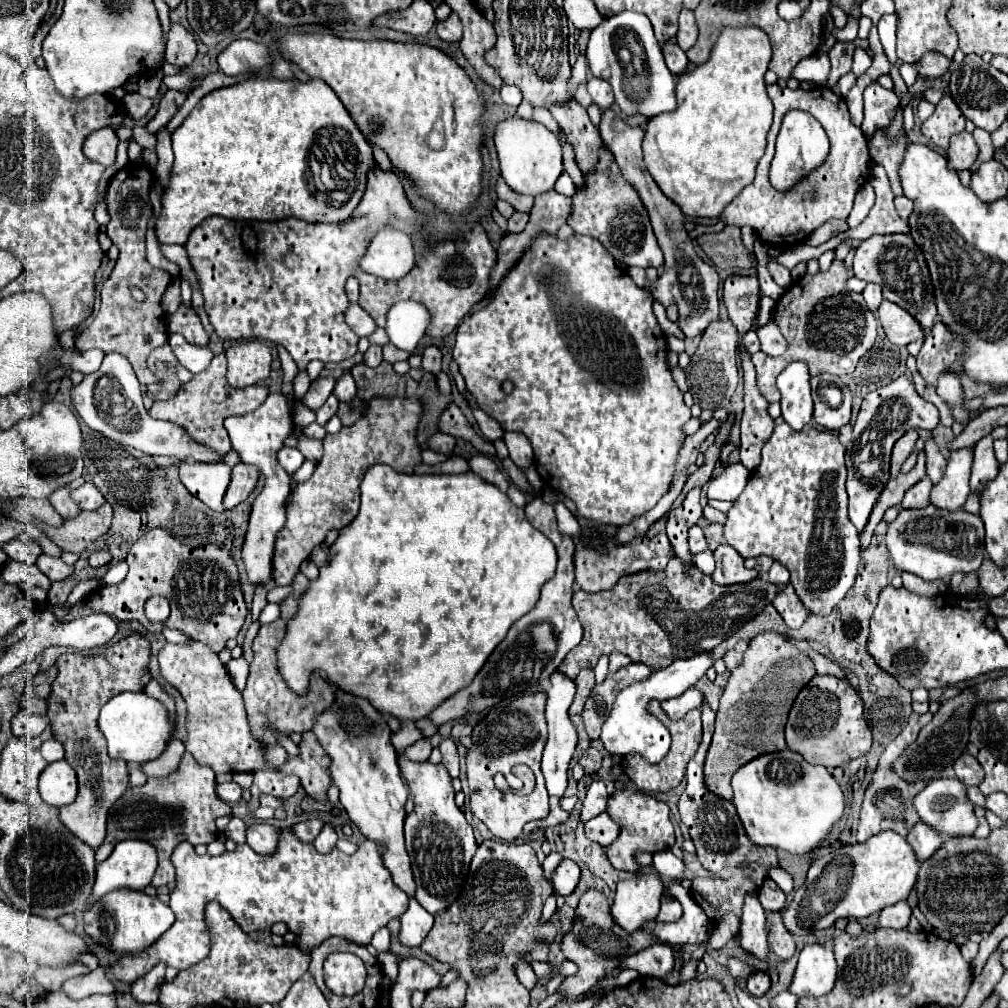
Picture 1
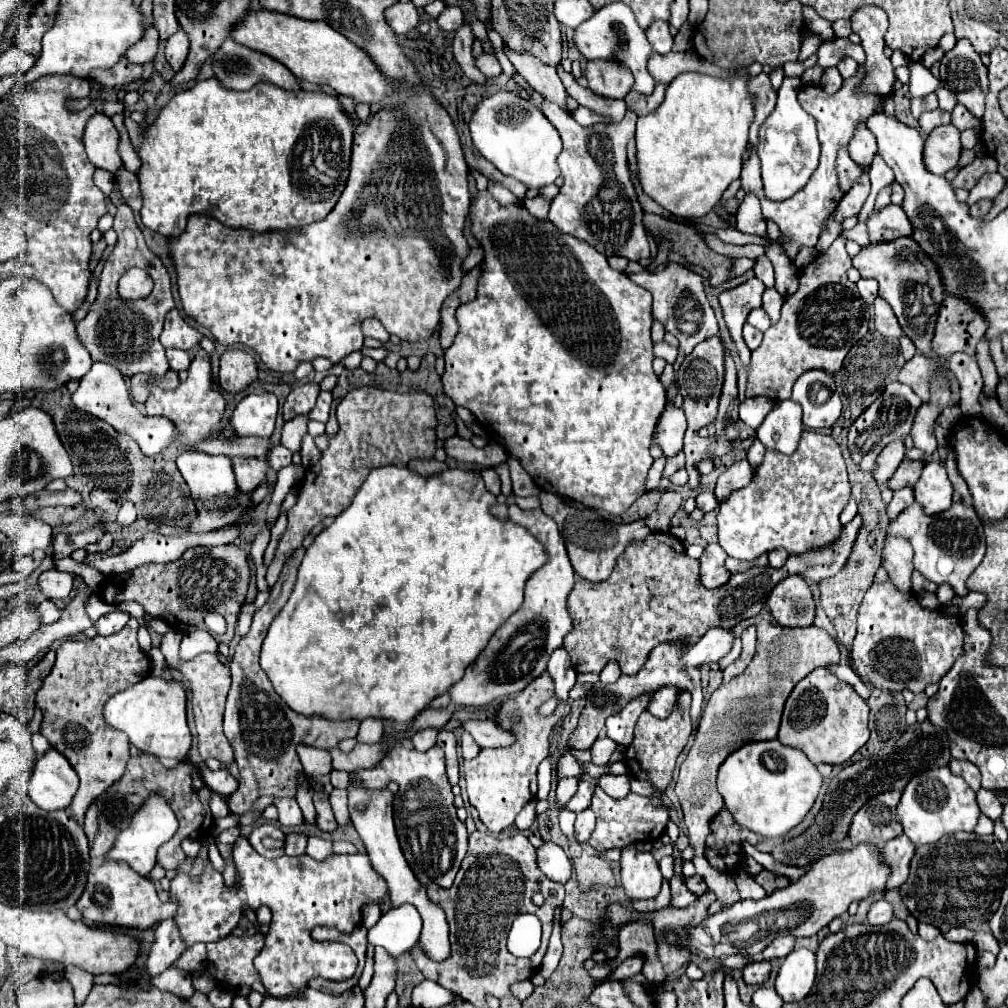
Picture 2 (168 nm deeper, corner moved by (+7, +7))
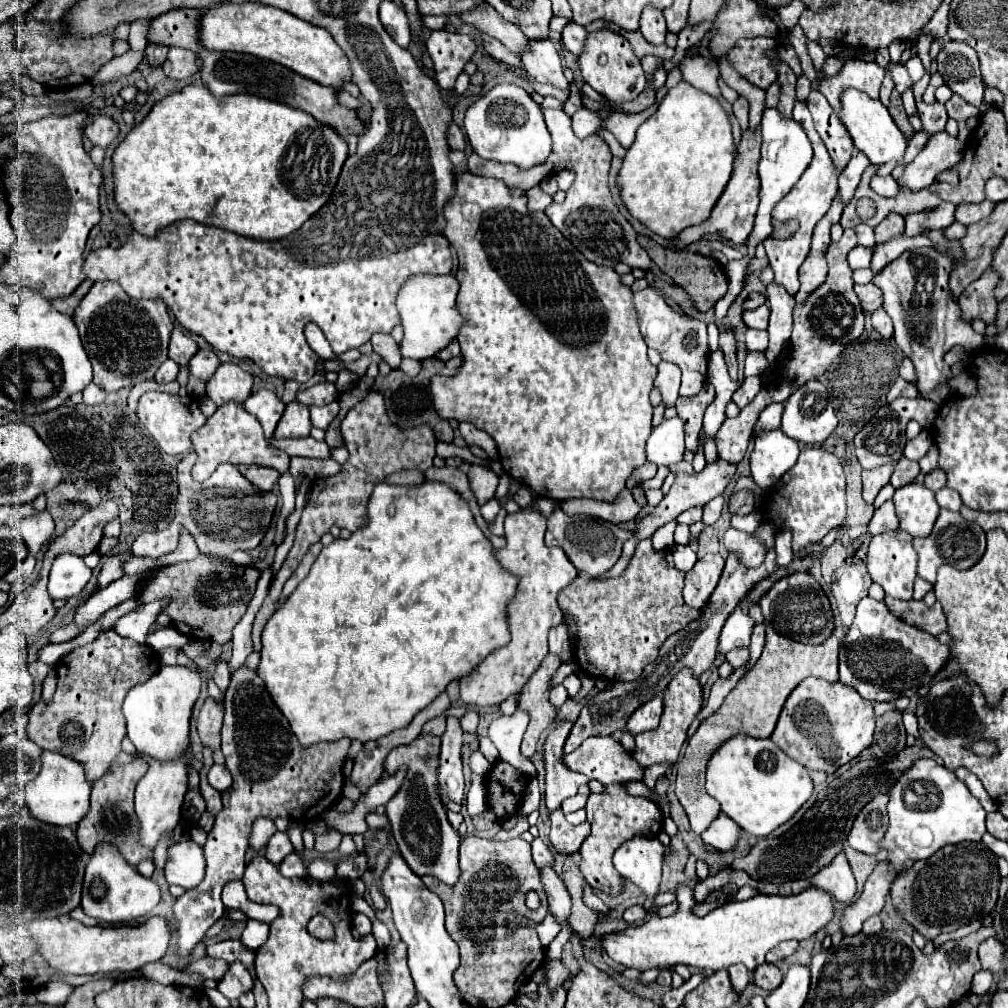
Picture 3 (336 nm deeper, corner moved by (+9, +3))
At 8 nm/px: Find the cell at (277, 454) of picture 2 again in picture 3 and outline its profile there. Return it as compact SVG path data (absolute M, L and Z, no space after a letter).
M226 403L226 405L218 407L216 413L204 423L204 427L200 427L192 435L192 443L194 443L194 451L198 453L198 461L196 461L196 465L192 469L192 477L196 481L206 479L208 475L212 475L212 471L220 463L262 465L262 467L276 469L280 475L288 471L288 463L290 463L290 457L284 451L272 449L272 445L264 439L259 421L254 415L248 415L244 411L244 407L238 405L238 403Z

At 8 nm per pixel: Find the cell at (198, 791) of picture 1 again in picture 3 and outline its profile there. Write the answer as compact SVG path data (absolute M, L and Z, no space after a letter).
M134 759L130 763L118 765L108 775L104 775L104 779L98 779L92 785L90 809L76 829L78 843L88 855L92 855L94 847L100 843L114 845L122 853L122 843L126 843L134 833L134 829L130 829L134 827L134 787L146 771L148 771L148 763L144 759Z

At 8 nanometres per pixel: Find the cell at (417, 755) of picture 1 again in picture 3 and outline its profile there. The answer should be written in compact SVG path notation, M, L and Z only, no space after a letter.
M440 715L440 717L436 717L436 719L430 719L430 721L424 725L422 733L424 733L424 735L436 735L436 737L440 737L440 735L444 733L444 725L446 725L446 719Z

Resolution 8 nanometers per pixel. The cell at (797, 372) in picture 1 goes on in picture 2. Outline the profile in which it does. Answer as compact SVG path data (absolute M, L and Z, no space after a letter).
M792 399L780 401L758 427L758 439L766 449L792 455L802 435L802 409Z

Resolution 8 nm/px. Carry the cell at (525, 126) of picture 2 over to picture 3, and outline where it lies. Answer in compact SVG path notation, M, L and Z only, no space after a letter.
M510 83L496 85L482 99L470 105L464 117L464 129L472 149L482 159L512 163L520 169L532 169L536 165L546 163L552 151L552 139L546 129L540 107L518 85Z

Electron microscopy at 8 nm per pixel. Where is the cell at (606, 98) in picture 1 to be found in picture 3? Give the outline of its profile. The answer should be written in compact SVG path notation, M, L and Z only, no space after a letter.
M600 29L588 35L584 55L578 57L578 63L580 63L584 81L600 95L604 95L608 101L614 101L614 103L634 101L644 91L644 71L642 71L640 59L632 53L630 43L622 35L610 29Z

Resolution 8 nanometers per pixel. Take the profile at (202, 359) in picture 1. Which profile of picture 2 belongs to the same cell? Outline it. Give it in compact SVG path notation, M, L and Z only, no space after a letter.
M166 349L166 357L168 357L168 365L174 371L186 371L190 365L190 357L188 351L180 351L180 349Z

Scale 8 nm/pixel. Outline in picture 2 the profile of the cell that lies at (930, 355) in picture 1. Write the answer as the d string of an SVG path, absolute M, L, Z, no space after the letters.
M946 295L940 307L932 349L942 359L956 351L974 355L984 333L986 319L982 319L982 315L978 315L978 311L974 311L966 299L954 299L954 295Z

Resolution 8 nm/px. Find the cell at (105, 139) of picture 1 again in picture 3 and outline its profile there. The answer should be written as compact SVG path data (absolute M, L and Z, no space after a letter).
M94 115L94 121L86 127L86 137L92 145L108 149L108 145L118 137L118 125L106 115Z

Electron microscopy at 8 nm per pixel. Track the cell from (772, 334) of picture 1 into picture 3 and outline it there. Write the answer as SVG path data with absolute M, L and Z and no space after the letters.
M762 305L758 309L752 309L752 311L744 311L742 319L746 323L746 327L750 329L766 329L768 327L768 315L770 315L770 309L768 305Z

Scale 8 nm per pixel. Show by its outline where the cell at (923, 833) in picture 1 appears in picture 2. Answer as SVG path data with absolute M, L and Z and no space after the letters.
M900 835L900 837L886 841L882 845L882 849L880 849L882 859L886 859L886 863L890 863L890 867L892 867L890 879L886 881L886 891L896 889L906 881L908 865L910 865L910 859L914 855L914 849L916 849L916 845L906 835Z

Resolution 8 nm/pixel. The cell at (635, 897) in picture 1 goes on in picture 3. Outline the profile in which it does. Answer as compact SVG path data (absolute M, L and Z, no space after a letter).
M636 837L616 849L614 867L630 883L646 895L644 907L652 907L652 899L660 889L664 845L658 839Z

